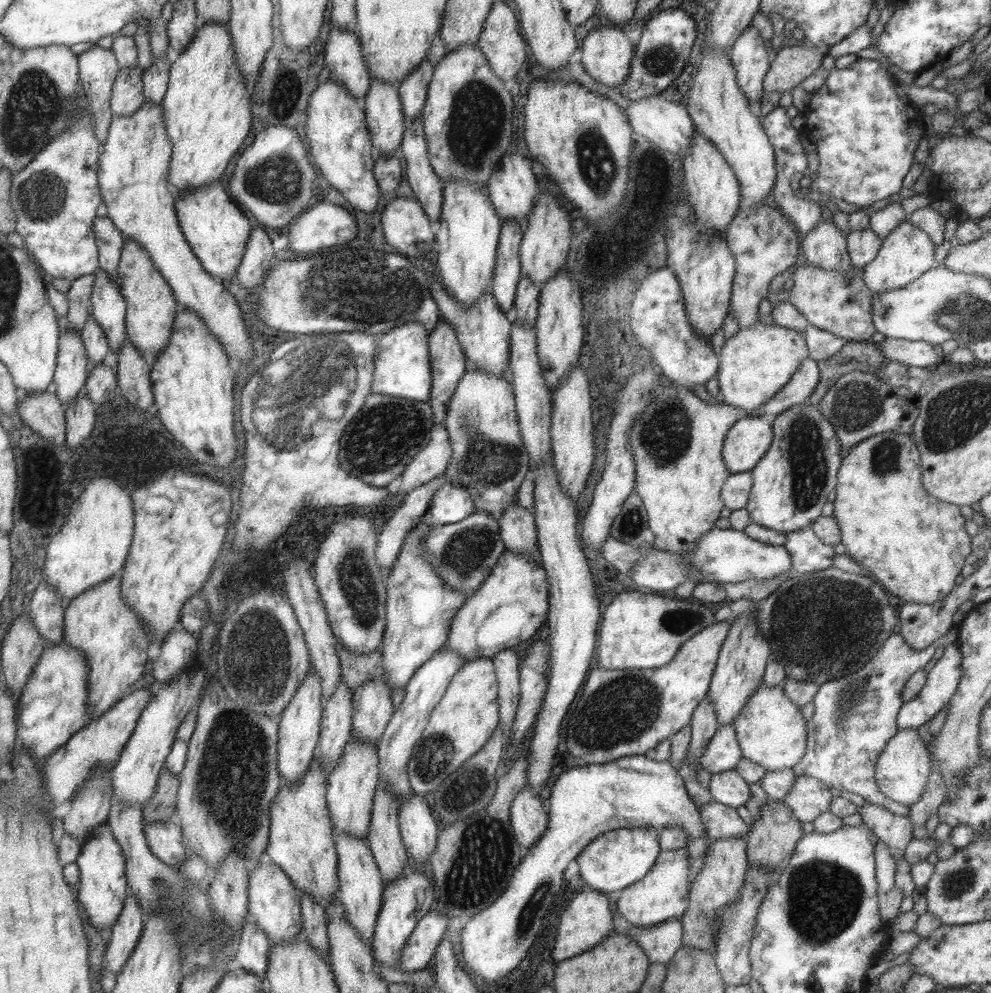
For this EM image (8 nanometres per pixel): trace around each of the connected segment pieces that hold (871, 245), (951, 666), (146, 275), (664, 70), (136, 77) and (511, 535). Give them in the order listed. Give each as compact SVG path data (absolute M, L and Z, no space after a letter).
M872 229L850 231L847 235L847 247L851 264L865 267L878 254L883 238Z
M954 641L943 646L943 654L936 664L929 670L927 680L918 696L910 701L903 701L897 714L897 725L900 729L913 728L917 729L922 724L932 720L941 710L942 706L950 702L951 697L955 694L959 680L961 679L962 654L959 649L959 642Z
M97 216L93 231L99 248L99 266L111 274L127 302L125 325L128 342L138 349L144 360L152 364L166 348L180 305L172 292L173 288L154 266L150 253L138 242L126 238L107 216Z
M666 8L644 25L640 43L635 46L630 76L622 82L620 94L629 101L659 95L678 79L688 64L696 40L696 22L684 10Z
M121 68L113 86L111 110L116 117L127 117L138 112L145 100L143 69Z
M514 501L503 510L497 521L506 550L530 556L540 563L535 515L530 510Z

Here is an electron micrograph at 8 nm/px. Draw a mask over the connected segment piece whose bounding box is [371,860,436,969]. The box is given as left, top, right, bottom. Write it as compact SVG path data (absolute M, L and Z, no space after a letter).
M410 860L397 879L385 884L382 904L378 911L374 936L371 940L375 957L380 964L399 969L399 956L402 954L408 937L416 928L418 921L429 913L434 904L435 886L436 884L424 874L422 869L414 864L414 860Z

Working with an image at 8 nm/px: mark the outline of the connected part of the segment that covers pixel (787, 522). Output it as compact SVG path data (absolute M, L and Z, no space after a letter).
M800 403L784 409L771 423L774 438L751 470L753 485L745 506L751 520L783 533L811 527L837 485L842 464L841 442L833 424L816 405Z

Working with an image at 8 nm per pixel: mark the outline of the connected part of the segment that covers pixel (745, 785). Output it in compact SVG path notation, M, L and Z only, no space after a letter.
M734 768L713 774L707 789L714 800L736 809L750 798L749 783Z

